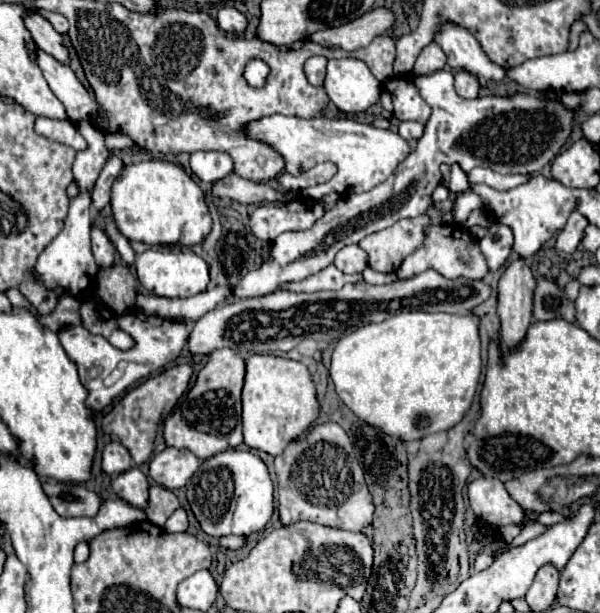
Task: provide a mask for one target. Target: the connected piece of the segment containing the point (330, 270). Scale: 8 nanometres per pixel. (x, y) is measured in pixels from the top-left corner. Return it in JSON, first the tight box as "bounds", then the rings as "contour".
{"bounds":[281,264,363,292],"contour":[[[333,264],[323,268],[321,272],[301,280],[301,282],[293,282],[293,284],[283,284],[281,288],[285,290],[293,290],[293,292],[317,292],[317,290],[341,290],[347,282],[359,282],[363,280],[361,274],[343,274],[341,270],[337,270]]]}

